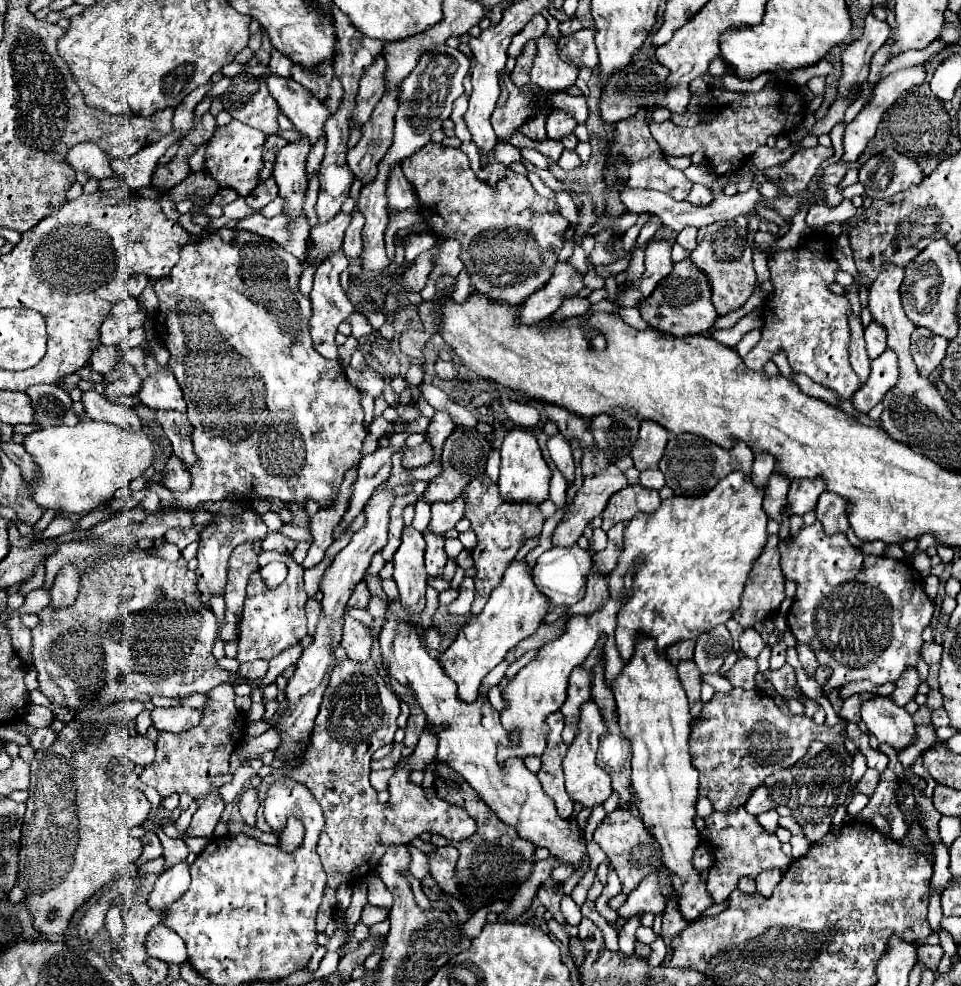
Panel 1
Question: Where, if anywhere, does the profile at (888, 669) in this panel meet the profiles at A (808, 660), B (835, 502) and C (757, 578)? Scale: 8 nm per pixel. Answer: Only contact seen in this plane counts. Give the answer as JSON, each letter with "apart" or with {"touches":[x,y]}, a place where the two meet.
{"A":{"touches":[811,649]},"B":{"touches":[825,532]},"C":{"touches":[780,561]}}

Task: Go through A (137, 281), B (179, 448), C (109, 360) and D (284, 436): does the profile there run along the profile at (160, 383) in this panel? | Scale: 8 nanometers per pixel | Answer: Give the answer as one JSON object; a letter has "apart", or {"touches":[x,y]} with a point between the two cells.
{"A":"apart","B":{"touches":[170,409]},"C":"apart","D":{"touches":[179,387]}}

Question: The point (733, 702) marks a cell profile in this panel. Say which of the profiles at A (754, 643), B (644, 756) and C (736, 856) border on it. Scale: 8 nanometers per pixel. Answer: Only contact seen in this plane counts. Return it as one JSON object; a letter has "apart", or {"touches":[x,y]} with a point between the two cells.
{"A":"apart","B":{"touches":[698,776]},"C":{"touches":[729,811]}}

